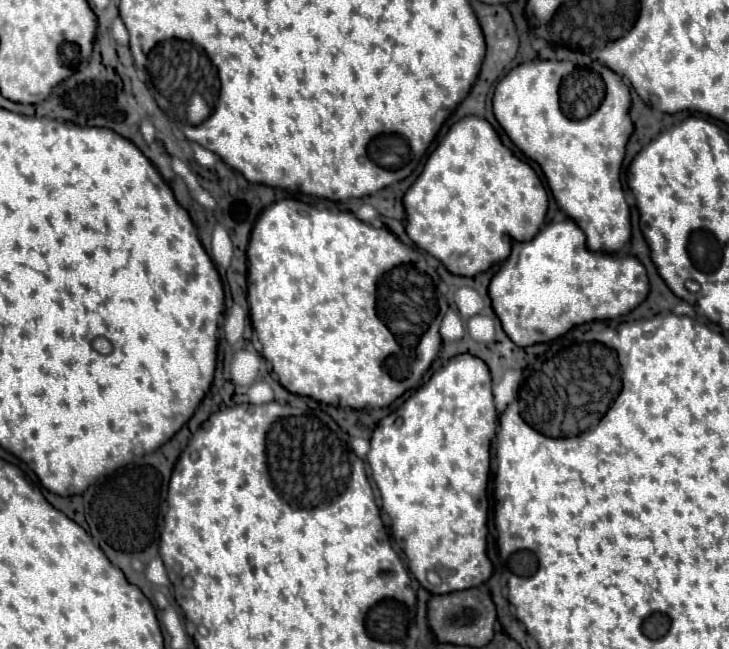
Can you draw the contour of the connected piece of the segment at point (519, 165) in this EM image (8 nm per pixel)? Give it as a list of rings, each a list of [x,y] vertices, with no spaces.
[[[465,116],[449,128],[441,144],[429,154],[421,176],[405,194],[407,234],[417,246],[441,260],[449,272],[475,276],[497,262],[505,262],[513,240],[531,240],[545,220],[547,206],[547,190],[533,166],[517,158],[485,118]]]

